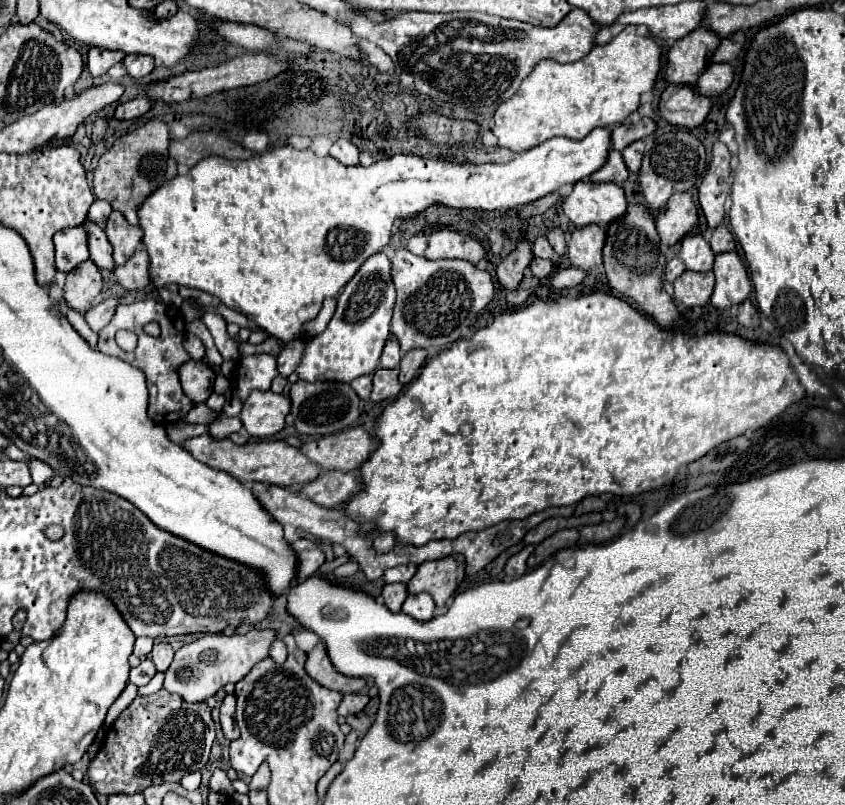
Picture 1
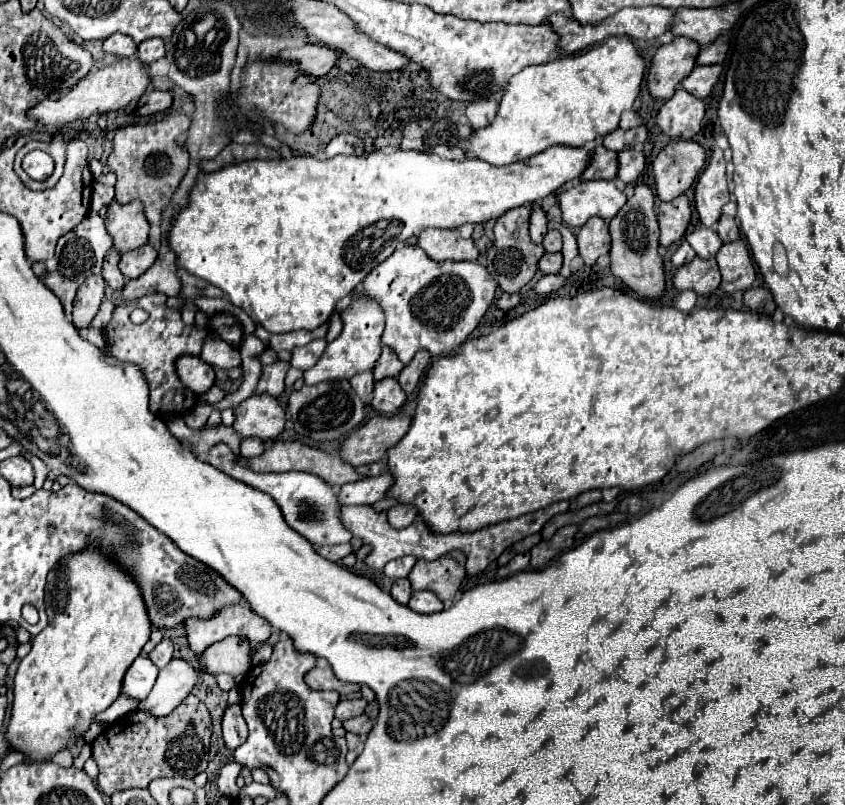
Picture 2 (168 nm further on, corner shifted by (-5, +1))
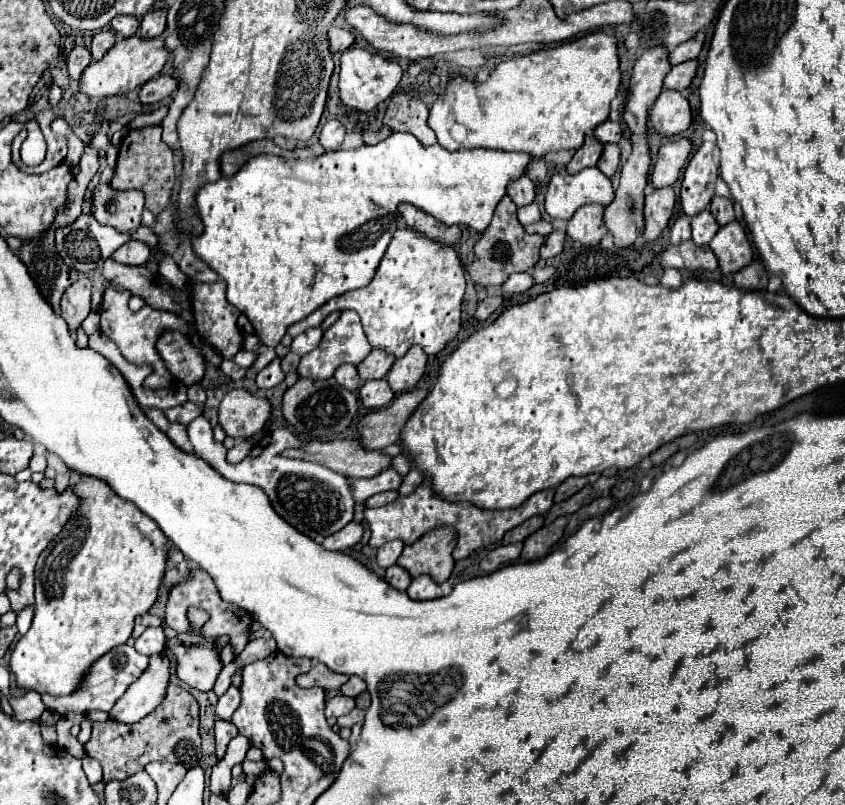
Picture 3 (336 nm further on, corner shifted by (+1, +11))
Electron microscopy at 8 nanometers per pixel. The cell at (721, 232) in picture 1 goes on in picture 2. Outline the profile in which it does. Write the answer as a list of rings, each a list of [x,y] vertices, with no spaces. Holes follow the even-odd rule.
[[[721,217],[717,223],[717,235],[721,237],[723,243],[731,243],[735,239],[739,239],[739,227],[737,221],[733,217]]]

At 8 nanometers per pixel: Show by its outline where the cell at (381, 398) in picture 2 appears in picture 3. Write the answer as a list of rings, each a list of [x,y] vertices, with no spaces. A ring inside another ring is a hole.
[[[377,379],[377,381],[365,381],[359,389],[361,393],[361,401],[367,409],[381,409],[385,405],[389,405],[395,397],[395,393],[391,391],[391,387],[387,385],[385,379]]]

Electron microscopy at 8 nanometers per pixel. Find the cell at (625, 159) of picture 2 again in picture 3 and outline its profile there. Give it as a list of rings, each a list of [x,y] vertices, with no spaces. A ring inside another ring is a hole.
[[[605,145],[605,147],[603,147],[603,155],[601,155],[597,167],[599,167],[607,177],[613,177],[613,173],[615,173],[617,167],[619,167],[619,145]]]

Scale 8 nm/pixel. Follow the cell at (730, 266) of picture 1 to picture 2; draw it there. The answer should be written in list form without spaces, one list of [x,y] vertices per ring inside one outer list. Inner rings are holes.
[[[741,239],[733,241],[733,243],[725,243],[719,249],[715,259],[717,259],[719,271],[723,277],[721,289],[727,295],[733,295],[735,291],[747,291],[753,287],[755,267],[753,267],[749,251]]]

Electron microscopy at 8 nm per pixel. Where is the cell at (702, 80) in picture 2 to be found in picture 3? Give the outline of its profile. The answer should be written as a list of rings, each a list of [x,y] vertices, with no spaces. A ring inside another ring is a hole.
[[[685,61],[685,63],[679,63],[675,67],[671,67],[671,71],[667,73],[665,81],[663,81],[663,87],[665,89],[675,89],[675,91],[683,91],[689,87],[691,79],[695,77],[695,71],[697,71],[697,61]]]

